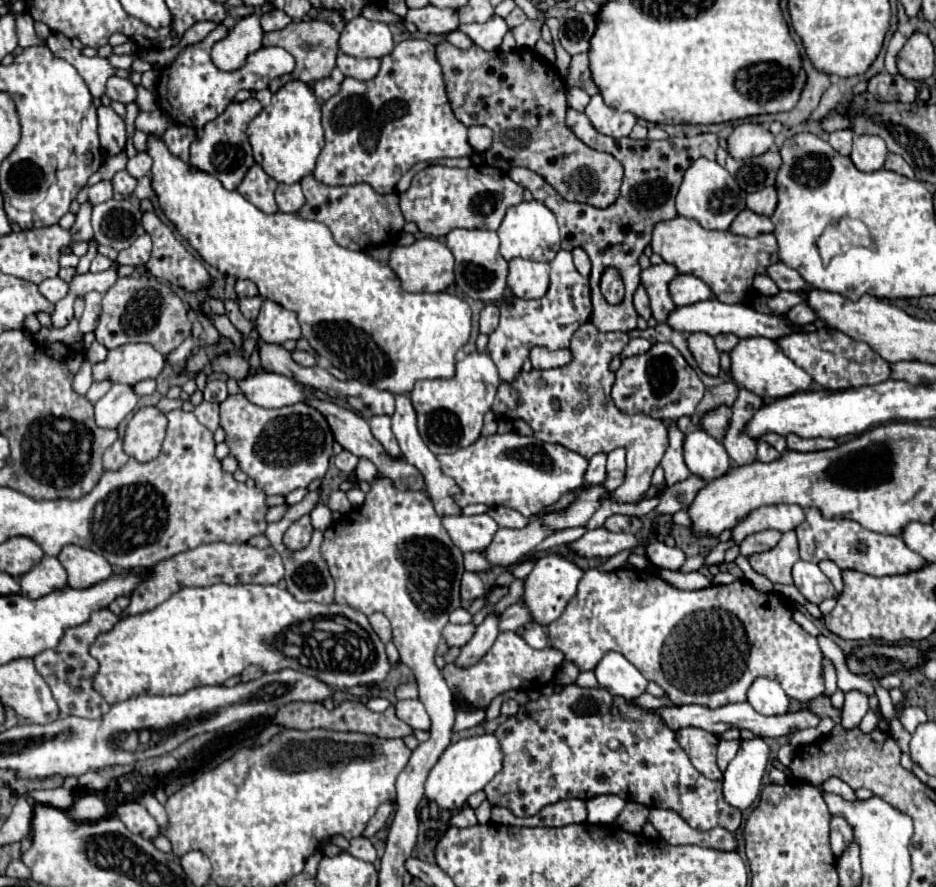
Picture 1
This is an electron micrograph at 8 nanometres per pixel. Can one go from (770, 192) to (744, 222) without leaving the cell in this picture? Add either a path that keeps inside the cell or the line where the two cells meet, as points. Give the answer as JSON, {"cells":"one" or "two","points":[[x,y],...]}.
{"cells":"two","points":[[747,207],[750,210],[752,210],[752,212],[756,212],[756,214],[763,214],[764,216],[770,217]]}

